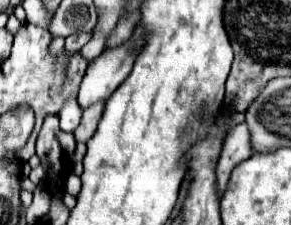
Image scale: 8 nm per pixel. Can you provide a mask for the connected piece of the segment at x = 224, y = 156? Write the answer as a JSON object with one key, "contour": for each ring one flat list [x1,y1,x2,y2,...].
{"contour":[[245,123,233,127,227,137,225,137,225,143,223,143,223,149,221,149,221,155,217,159,217,169,215,169,215,175,217,175,217,193,219,197,223,197,223,191,227,189,227,183,229,183,229,175,231,171,245,159,249,159,253,155,253,149,249,145,249,129]]}

